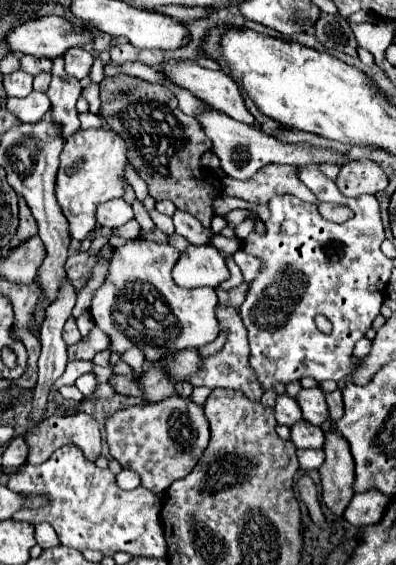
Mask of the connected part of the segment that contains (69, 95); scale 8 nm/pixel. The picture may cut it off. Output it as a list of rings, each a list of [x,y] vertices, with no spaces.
[[[62,57],[52,59],[52,65],[52,83],[46,95],[52,101],[52,117],[62,125],[62,135],[68,139],[68,135],[74,135],[80,129],[78,111],[74,105],[82,93],[82,87],[78,79],[72,79],[72,75],[64,71]]]

